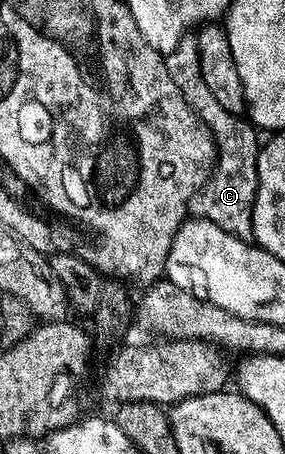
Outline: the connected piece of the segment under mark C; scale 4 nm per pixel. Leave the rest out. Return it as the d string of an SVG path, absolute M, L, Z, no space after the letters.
M185 35L178 42L176 49L165 55L165 60L168 74L172 76L189 106L212 132L218 150L217 164L209 181L189 201L189 215L208 219L237 238L251 239L253 237L251 210L254 207L255 193L258 191L259 133L247 119L221 107L216 96L209 91L200 70L197 37Z

